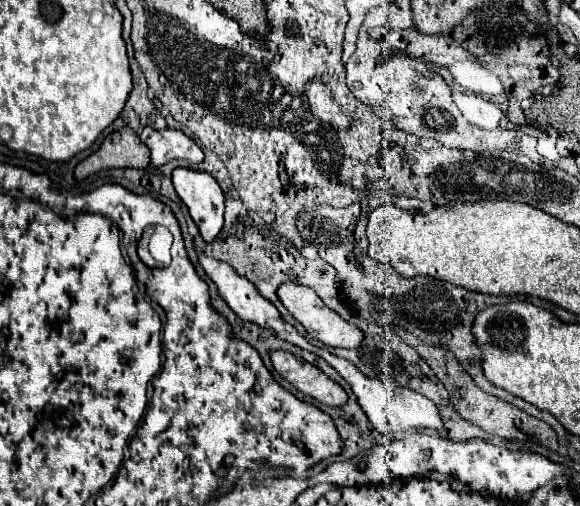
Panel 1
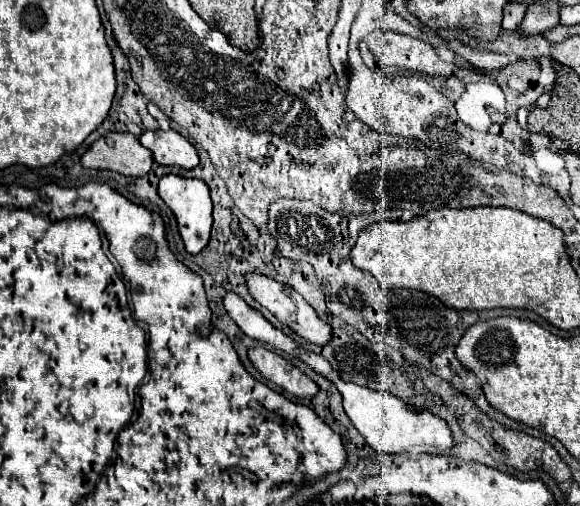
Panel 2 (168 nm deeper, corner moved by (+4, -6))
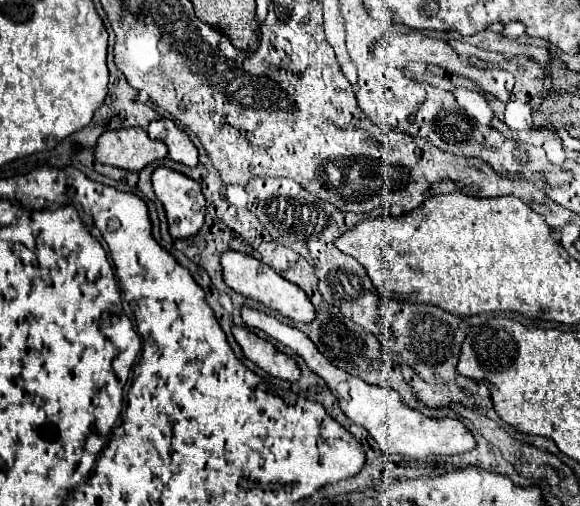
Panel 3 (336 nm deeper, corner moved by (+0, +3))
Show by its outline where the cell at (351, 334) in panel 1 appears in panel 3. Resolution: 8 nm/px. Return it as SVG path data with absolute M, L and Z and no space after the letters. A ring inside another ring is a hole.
M228 250L228 252L220 254L220 266L222 266L222 280L224 280L224 284L230 290L242 294L244 298L256 300L256 302L280 312L282 316L292 318L294 322L310 322L314 318L314 306L308 300L306 292L302 288L298 288L296 284L280 278L272 268L268 268L264 262L256 260L254 256L240 254L236 250Z

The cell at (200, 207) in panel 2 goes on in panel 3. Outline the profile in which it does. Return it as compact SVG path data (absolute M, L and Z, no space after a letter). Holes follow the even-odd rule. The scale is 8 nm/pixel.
M160 166L160 168L156 168L152 172L152 190L154 190L156 198L164 206L170 236L174 236L174 238L188 238L188 236L194 236L202 228L206 200L202 196L200 184L196 180L192 180L192 178L176 172L176 170L170 170L170 168Z

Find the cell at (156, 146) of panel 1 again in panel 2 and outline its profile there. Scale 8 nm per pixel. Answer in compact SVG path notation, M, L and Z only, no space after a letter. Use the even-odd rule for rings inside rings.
M146 131L140 143L152 151L152 157L160 165L178 165L184 169L194 169L198 165L198 153L194 145L184 139L178 131Z

